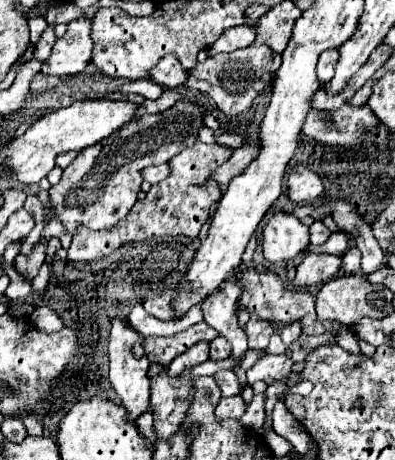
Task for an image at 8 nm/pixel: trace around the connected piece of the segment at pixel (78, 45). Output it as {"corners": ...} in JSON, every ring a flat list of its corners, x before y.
{"corners":[[80,17,68,23,68,31,62,39,57,39,49,58,42,64,41,72,56,77,78,75,90,63,91,56,90,21]]}

